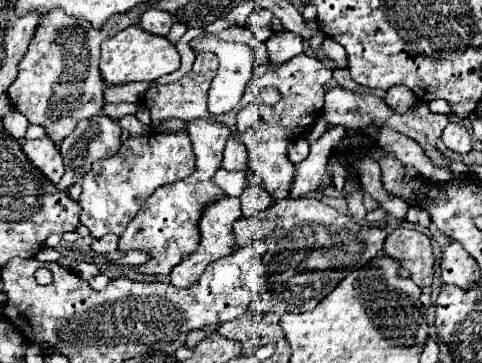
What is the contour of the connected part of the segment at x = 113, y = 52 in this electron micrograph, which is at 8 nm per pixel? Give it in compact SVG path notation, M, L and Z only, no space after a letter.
M130 25L118 31L114 37L102 41L102 57L100 57L100 75L106 87L136 83L136 81L154 81L166 73L174 73L180 67L178 49L160 35L152 35L142 31L138 25Z

